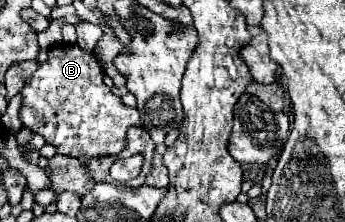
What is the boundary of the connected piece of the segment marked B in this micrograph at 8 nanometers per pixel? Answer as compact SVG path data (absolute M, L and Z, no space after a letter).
M58 45L48 51L48 59L40 63L34 75L22 87L24 105L20 107L20 121L32 133L40 133L48 145L56 147L56 153L76 157L76 159L92 159L118 155L126 147L126 133L130 127L142 127L138 109L126 107L120 97L116 97L102 81L104 71L94 57L94 53L82 51L78 45Z

